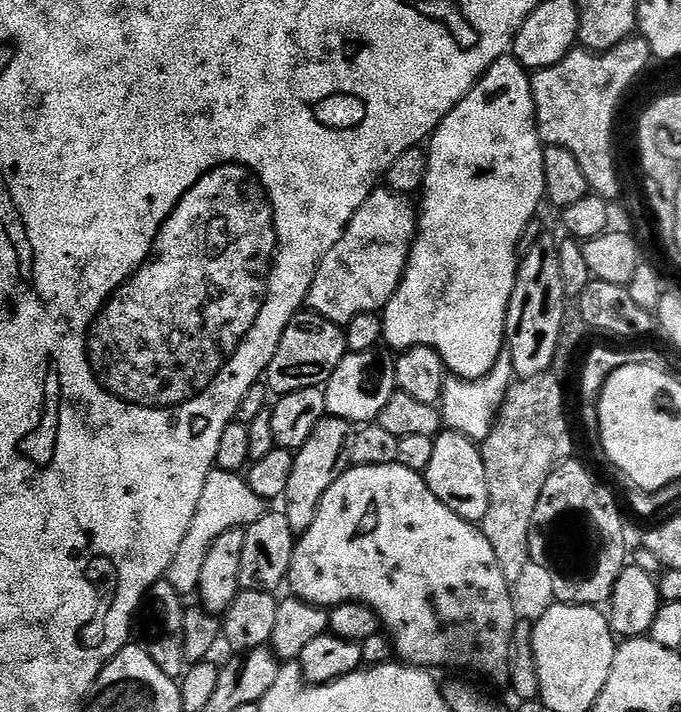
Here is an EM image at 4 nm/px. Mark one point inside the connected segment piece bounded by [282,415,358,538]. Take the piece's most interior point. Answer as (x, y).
(323, 458)

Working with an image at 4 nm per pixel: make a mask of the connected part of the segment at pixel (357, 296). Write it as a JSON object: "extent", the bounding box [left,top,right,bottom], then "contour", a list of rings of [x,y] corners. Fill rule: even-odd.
{"extent":[306,186,418,326],"contour":[[[378,186],[370,194],[370,198],[366,198],[366,202],[362,202],[362,206],[358,206],[358,214],[354,214],[354,218],[350,218],[342,238],[334,246],[334,250],[330,250],[326,254],[326,258],[316,271],[316,277],[310,286],[306,301],[307,307],[311,311],[328,320],[333,320],[335,324],[346,326],[358,314],[379,313],[388,305],[404,276],[408,265],[408,255],[412,253],[412,242],[416,238],[418,208],[415,203],[411,204],[412,202],[409,197],[399,196],[386,186]]]}

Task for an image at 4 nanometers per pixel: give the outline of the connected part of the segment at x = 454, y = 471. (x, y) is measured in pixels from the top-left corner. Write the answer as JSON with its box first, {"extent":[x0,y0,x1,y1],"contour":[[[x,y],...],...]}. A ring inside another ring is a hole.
{"extent":[422,431,490,526],"contour":[[[441,431],[434,439],[434,455],[430,458],[430,466],[422,474],[430,486],[434,498],[442,502],[458,518],[480,526],[486,518],[486,510],[490,510],[490,486],[486,482],[486,466],[482,462],[480,444],[457,432]]]}

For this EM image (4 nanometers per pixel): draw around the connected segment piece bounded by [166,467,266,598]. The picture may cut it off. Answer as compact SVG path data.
M213 467L206 478L206 486L202 486L202 498L198 498L198 510L194 510L194 522L190 522L190 530L186 530L186 538L182 538L182 546L178 546L178 554L174 554L174 562L170 562L166 573L166 582L174 586L176 596L188 596L199 593L202 565L206 562L206 554L210 554L210 546L226 530L247 528L249 524L258 522L266 511L266 502L250 490L247 479L241 473L227 472Z

